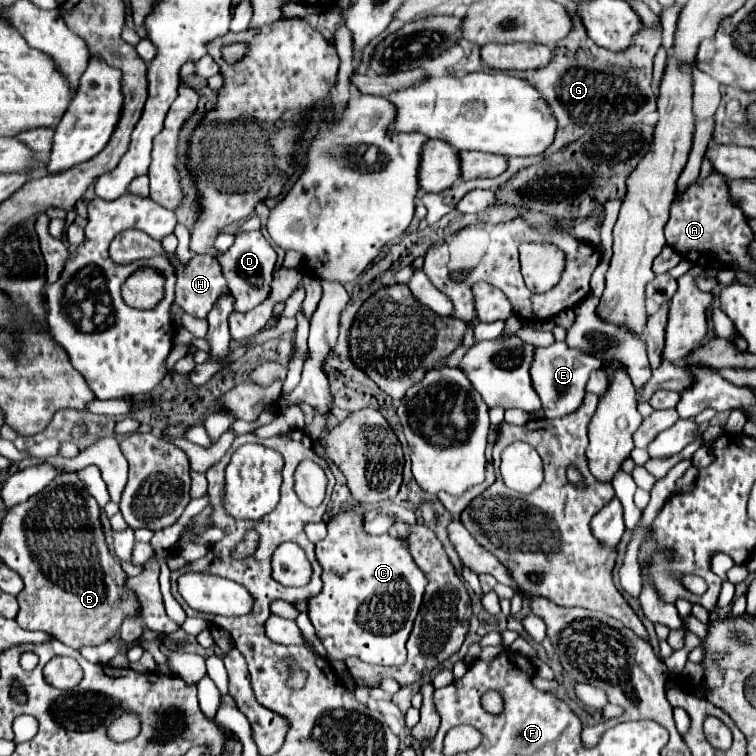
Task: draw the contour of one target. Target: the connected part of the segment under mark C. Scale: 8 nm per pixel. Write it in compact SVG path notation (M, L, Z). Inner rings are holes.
M343 509L327 521L327 537L315 545L315 553L323 567L323 589L319 595L309 597L307 615L317 631L319 641L327 651L325 657L329 661L345 661L347 657L359 657L365 663L377 665L405 663L405 643L423 603L423 593L429 585L427 577L407 551L407 545L389 535L369 535L363 527L363 513L355 509Z

